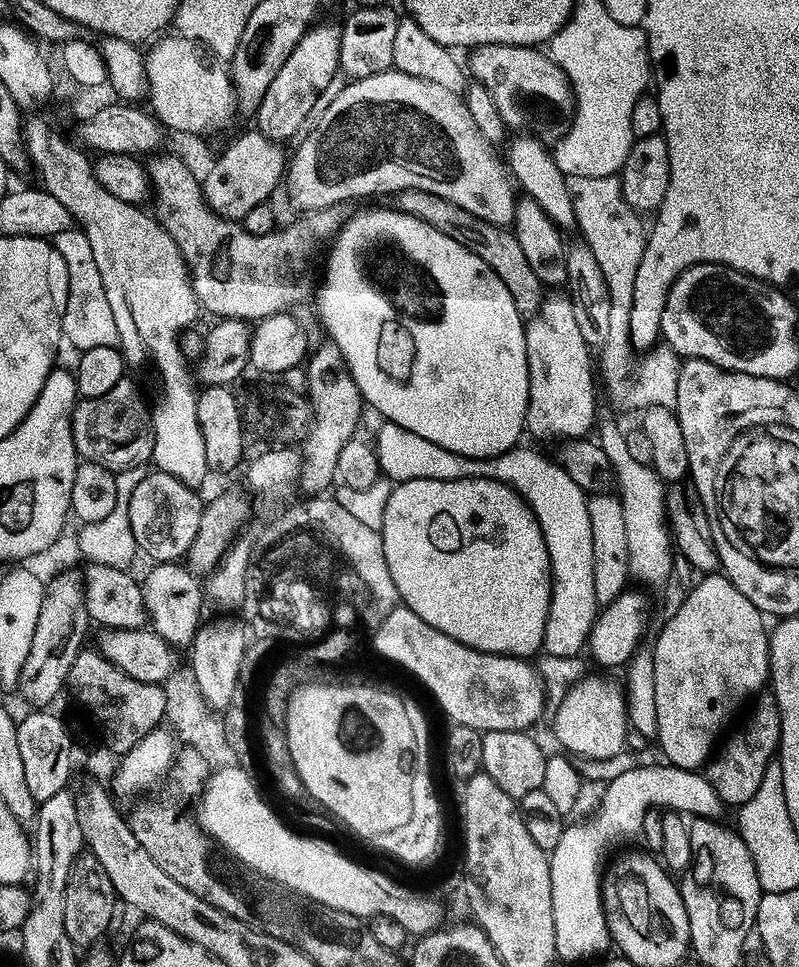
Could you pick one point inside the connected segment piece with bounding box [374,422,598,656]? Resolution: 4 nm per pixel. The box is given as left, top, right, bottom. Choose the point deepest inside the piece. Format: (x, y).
(561, 507)

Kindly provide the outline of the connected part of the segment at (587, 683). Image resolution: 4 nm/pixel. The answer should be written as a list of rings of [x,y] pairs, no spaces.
[[[585,677],[577,681],[553,712],[554,736],[567,753],[588,759],[609,759],[625,749],[630,725],[624,689],[619,681]]]

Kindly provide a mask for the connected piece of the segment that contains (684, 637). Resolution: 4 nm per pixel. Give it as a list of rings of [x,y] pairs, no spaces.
[[[723,574],[701,575],[695,581],[690,592],[686,594],[682,606],[679,606],[668,617],[670,618],[665,622],[664,629],[656,636],[656,644],[653,643],[651,645],[652,657],[654,658],[654,710],[658,710],[658,734],[656,735],[655,743],[657,745],[660,744],[661,750],[664,751],[663,759],[671,764],[673,768],[700,770],[707,765],[710,757],[713,755],[714,749],[721,739],[720,731],[723,730],[724,723],[739,710],[740,704],[746,703],[748,699],[751,701],[761,691],[759,688],[763,684],[765,687],[769,683],[768,638],[770,628],[769,625],[764,625],[764,620],[766,621],[765,613],[760,612],[758,606],[754,606],[754,602],[750,602],[750,598],[746,598],[746,594],[742,594],[742,590],[738,590],[738,586],[734,586],[734,582],[730,582],[727,576]]]

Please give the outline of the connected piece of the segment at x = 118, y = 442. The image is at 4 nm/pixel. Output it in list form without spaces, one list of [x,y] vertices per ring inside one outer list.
[[[128,378],[117,382],[112,390],[107,390],[102,397],[81,399],[72,411],[72,433],[76,443],[77,457],[89,464],[97,464],[111,472],[124,472],[128,468],[139,468],[147,465],[152,459],[154,450],[154,430],[152,429],[153,413],[148,413],[148,404],[140,397],[140,392]]]

